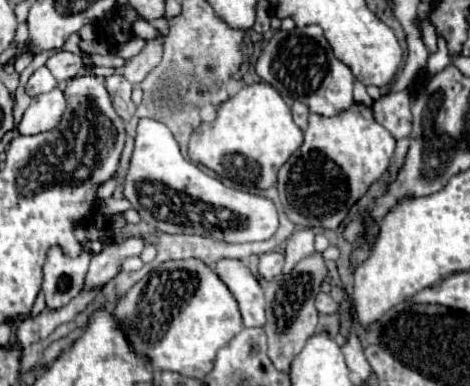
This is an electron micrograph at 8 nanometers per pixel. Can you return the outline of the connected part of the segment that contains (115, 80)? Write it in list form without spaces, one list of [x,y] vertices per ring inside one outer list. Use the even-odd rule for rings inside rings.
[[[117,72],[107,76],[103,82],[105,82],[105,88],[107,88],[109,96],[111,96],[115,112],[123,120],[129,120],[135,114],[135,104],[131,102],[131,88],[133,88],[131,82],[127,82],[125,76],[121,76]]]

